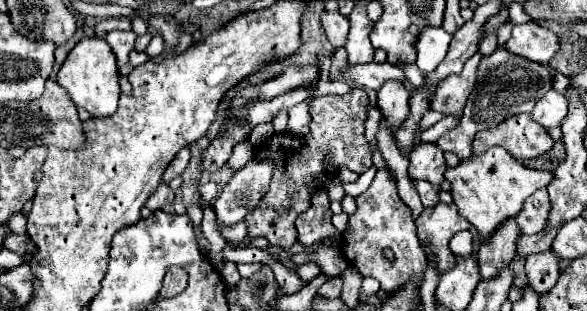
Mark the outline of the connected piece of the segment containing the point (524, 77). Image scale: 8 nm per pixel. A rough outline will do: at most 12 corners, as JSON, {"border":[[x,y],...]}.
{"border":[[498,47],[480,61],[440,149],[472,155],[478,131],[532,111],[558,71]]}

